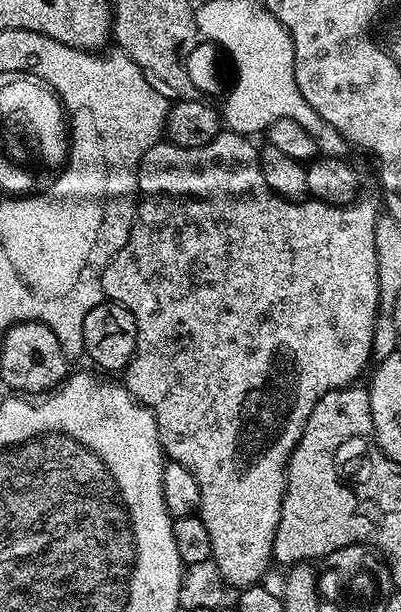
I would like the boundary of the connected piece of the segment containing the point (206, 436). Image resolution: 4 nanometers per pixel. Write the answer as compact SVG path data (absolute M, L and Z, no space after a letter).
M222 130L214 139L206 146L198 146L197 148L183 148L171 142L161 142L150 146L150 150L146 150L146 154L140 159L140 170L136 173L138 178L139 200L136 205L136 217L132 223L132 229L128 235L126 246L122 246L122 250L118 250L118 254L114 254L114 258L106 266L106 270L102 274L102 290L105 297L109 301L126 306L126 310L130 310L130 314L134 318L134 326L136 327L136 349L132 355L132 361L122 373L122 383L127 388L128 393L133 396L140 404L145 404L154 414L156 425L158 426L158 434L160 435L160 445L164 448L165 457L171 463L181 464L186 466L186 470L190 470L190 474L194 474L194 482L198 482L198 490L200 491L200 507L198 515L200 521L206 526L206 531L210 534L210 546L212 547L212 563L215 564L217 570L220 571L220 577L224 579L225 584L236 590L243 590L252 587L254 584L259 584L263 581L264 575L270 571L270 565L273 563L272 547L274 546L274 534L278 530L278 522L280 521L280 511L282 510L282 502L284 501L284 481L288 474L288 459L294 450L296 443L302 438L302 430L306 426L306 422L310 418L310 410L314 410L314 406L318 402L318 398L322 398L322 394L333 392L336 388L346 388L357 383L356 380L360 376L360 371L367 366L368 360L373 359L372 343L374 342L374 326L376 325L376 317L382 311L380 305L380 284L382 278L378 274L378 254L374 254L374 226L378 209L372 200L364 200L365 198L357 198L352 204L323 204L320 200L305 198L299 202L294 200L283 200L274 190L270 190L270 186L266 186L266 178L262 178L260 173L260 154L257 145L252 145L247 135L231 130Z

